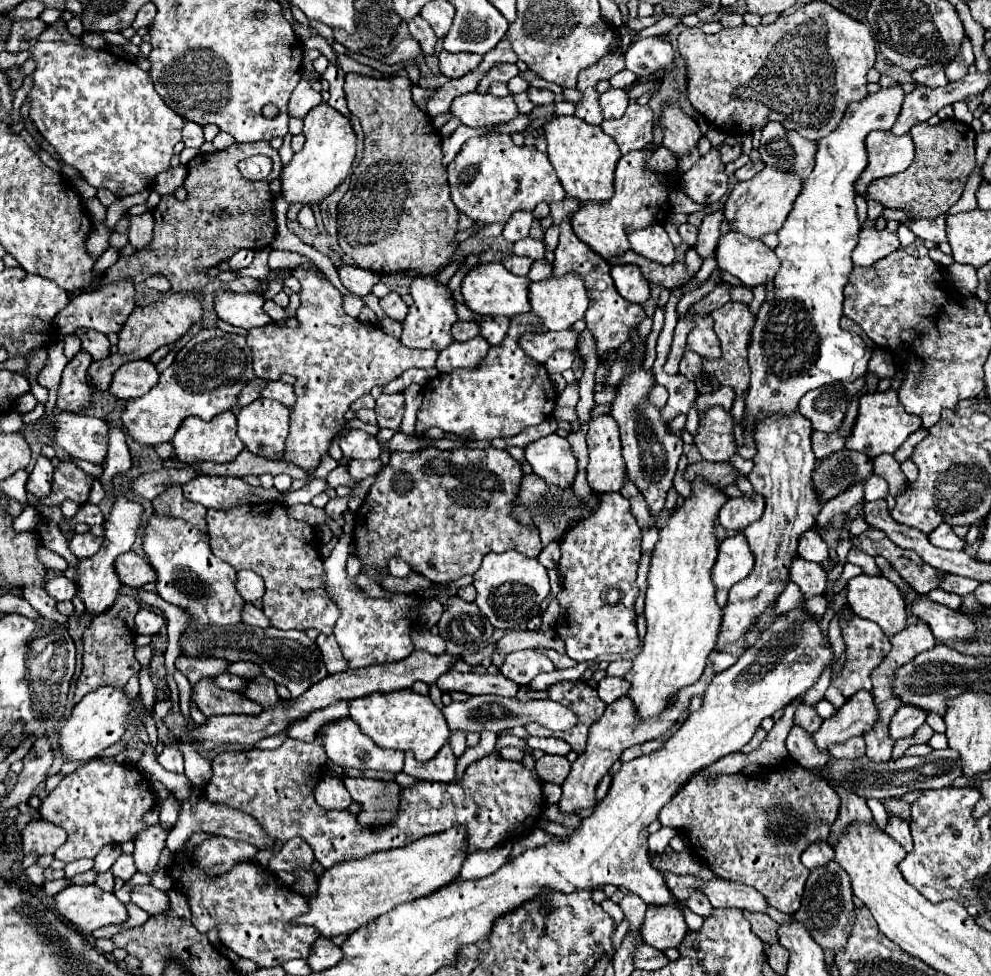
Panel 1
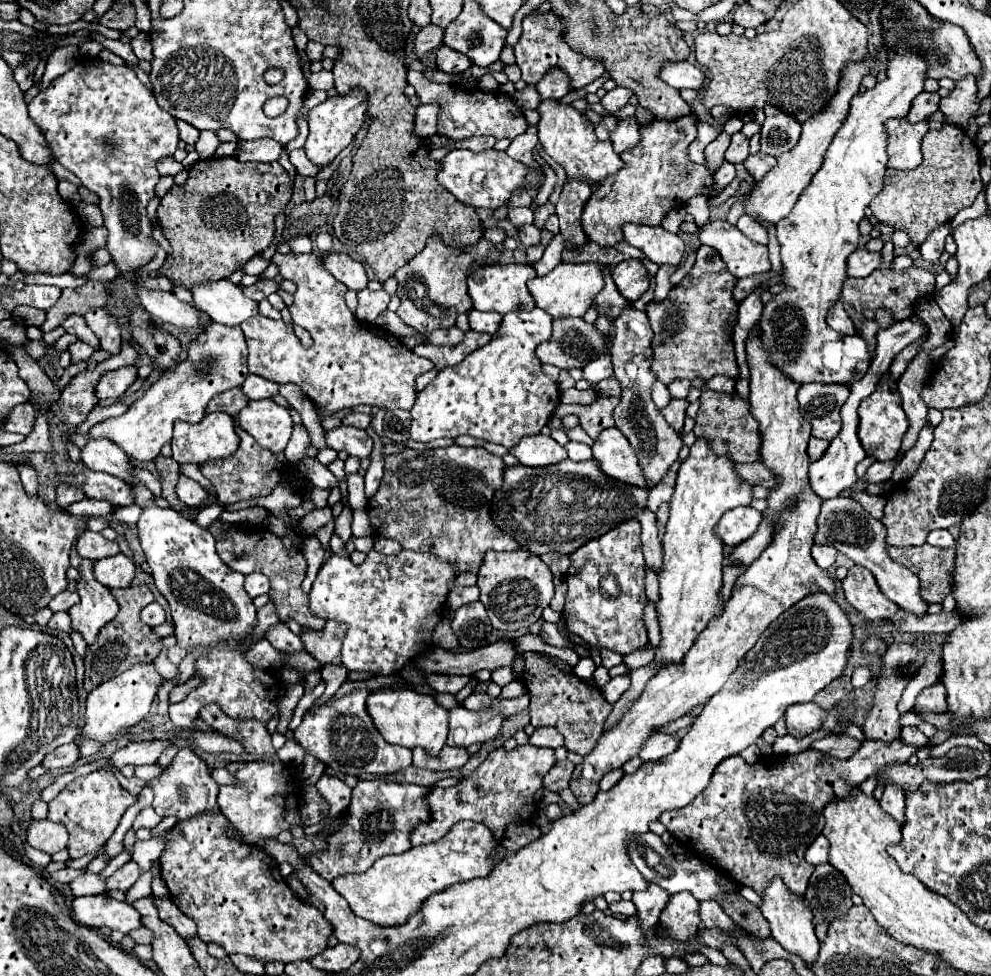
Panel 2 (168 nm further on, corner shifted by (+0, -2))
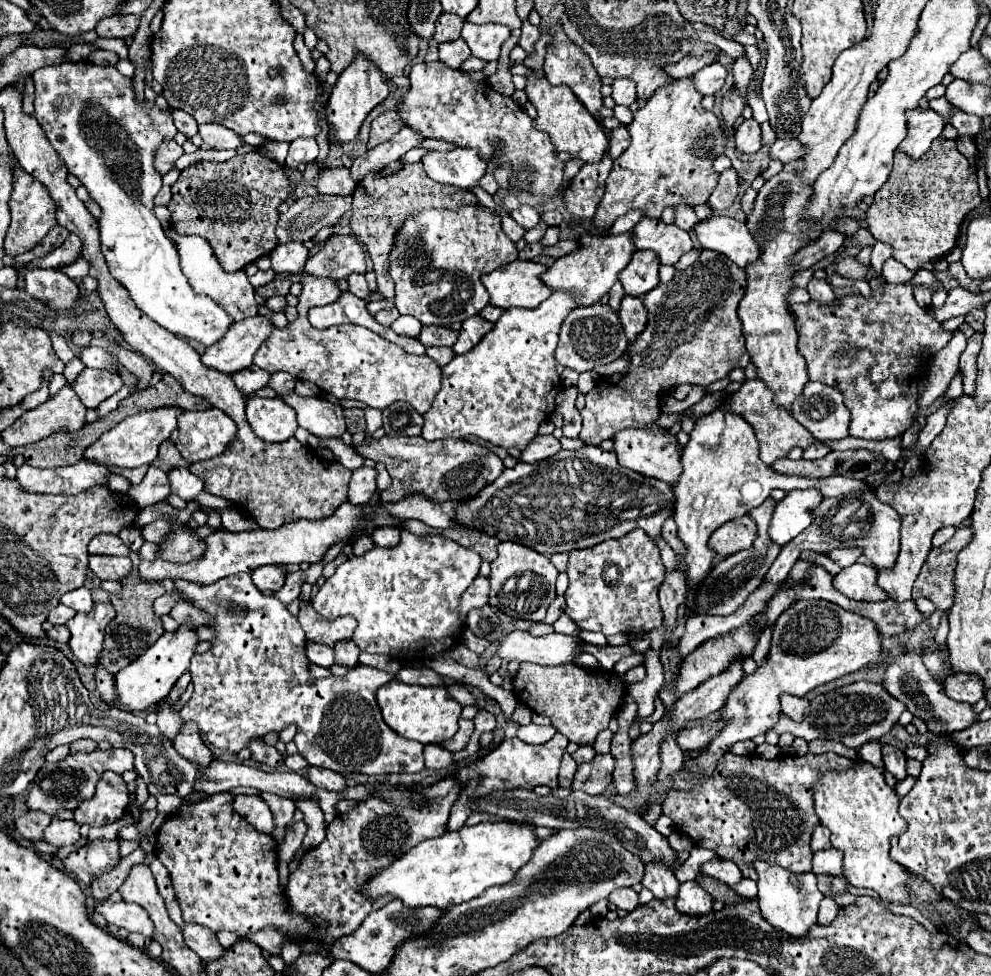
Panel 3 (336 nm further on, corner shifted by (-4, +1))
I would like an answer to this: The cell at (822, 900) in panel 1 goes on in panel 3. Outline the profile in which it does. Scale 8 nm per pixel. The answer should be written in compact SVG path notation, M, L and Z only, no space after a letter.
M819 874L819 876L817 876L817 886L819 886L819 890L821 890L823 896L827 896L827 898L835 898L835 896L847 892L849 882L847 882L843 876Z

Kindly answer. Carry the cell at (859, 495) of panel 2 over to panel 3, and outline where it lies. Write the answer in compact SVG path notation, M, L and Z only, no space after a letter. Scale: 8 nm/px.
M723 408L713 410L711 414L699 418L695 422L693 432L689 434L689 442L683 448L681 456L683 472L673 486L675 492L675 510L673 518L677 522L677 536L685 544L687 552L683 556L685 576L687 576L687 594L685 604L691 610L697 600L699 586L713 570L715 552L709 548L711 534L733 518L741 518L749 514L755 506L763 504L773 488L793 490L793 488L809 488L817 486L827 496L841 496L847 492L867 492L873 488L857 478L849 476L829 476L819 480L799 478L799 476L783 476L773 472L759 460L759 446L753 434L753 428L737 414L731 414Z

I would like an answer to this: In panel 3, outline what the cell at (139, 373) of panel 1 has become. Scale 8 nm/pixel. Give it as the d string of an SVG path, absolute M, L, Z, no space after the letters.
M85 368L73 382L73 390L87 408L97 408L103 400L113 396L123 386L119 372Z

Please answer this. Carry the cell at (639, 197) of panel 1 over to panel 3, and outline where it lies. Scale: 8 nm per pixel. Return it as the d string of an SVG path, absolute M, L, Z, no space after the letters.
M681 78L673 82L671 86L657 90L657 94L653 94L653 98L649 98L649 102L635 112L633 122L627 126L631 134L631 144L613 162L613 170L605 184L603 200L593 216L595 228L599 228L601 232L609 230L613 222L619 216L627 214L631 208L643 210L647 218L661 218L661 212L667 206L679 206L679 204L697 206L709 200L713 188L717 186L717 178L719 178L719 174L713 170L711 164L719 154L723 154L723 148L727 142L725 142L725 134L719 126L717 116L709 110L703 110L701 98L703 96L693 88L691 78Z

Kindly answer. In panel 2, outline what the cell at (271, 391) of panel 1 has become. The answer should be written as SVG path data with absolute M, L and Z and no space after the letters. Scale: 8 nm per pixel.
M249 375L243 385L241 391L247 399L267 399L273 397L275 393L279 393L279 385L265 379L265 377L257 377L257 375Z

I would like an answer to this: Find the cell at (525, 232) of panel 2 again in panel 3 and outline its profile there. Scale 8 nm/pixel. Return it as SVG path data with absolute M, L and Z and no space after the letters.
M521 206L521 208L517 208L517 210L513 210L511 212L511 218L519 224L519 226L523 226L525 230L531 230L531 228L535 228L535 224L541 220L541 216L539 216L539 212L535 210L535 208L531 208L531 206Z

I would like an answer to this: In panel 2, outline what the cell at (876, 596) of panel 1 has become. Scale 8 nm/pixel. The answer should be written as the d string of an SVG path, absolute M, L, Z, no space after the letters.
M853 565L847 573L847 577L841 581L845 599L865 617L865 619L889 619L897 605L889 601L877 587L875 577L869 573L869 569L861 565Z

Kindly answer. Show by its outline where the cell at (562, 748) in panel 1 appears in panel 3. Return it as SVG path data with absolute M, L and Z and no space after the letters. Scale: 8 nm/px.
M527 724L521 726L517 732L517 738L521 738L527 744L545 744L549 742L549 738L553 738L557 734L555 726L537 726L537 724Z

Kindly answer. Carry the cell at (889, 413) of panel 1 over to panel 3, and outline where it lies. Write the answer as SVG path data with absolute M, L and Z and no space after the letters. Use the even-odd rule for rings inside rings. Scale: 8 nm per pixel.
M889 284L885 290L873 290L871 298L863 298L861 294L859 296L845 296L841 300L837 300L837 306L817 306L813 302L807 302L807 304L793 304L793 314L797 316L797 332L799 332L799 352L803 354L805 362L807 362L807 370L809 370L809 378L811 380L817 380L817 382L823 382L827 386L833 386L837 390L843 392L843 402L847 406L847 410L851 412L851 426L849 426L849 434L855 436L855 438L865 438L865 440L887 440L887 438L899 438L909 426L911 426L911 420L913 416L917 414L917 396L919 396L919 371L925 373L927 370L927 361L923 357L923 350L928 349L931 354L935 354L937 350L941 350L949 338L951 338L951 332L945 332L941 328L939 322L933 322L933 318L927 316L927 310L921 308L915 298L913 298L913 290L915 286L911 284ZM845 342L849 344L855 344L859 346L859 352L857 352L857 358L829 358L829 354L833 354L833 350L837 350L837 346L845 346Z

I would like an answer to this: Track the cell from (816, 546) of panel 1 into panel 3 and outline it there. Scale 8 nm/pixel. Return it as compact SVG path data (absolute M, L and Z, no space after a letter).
M843 548L843 550L831 550L829 554L827 554L833 562L837 562L839 566L851 566L851 564L855 564L859 558L861 558L861 550L857 550L857 548Z

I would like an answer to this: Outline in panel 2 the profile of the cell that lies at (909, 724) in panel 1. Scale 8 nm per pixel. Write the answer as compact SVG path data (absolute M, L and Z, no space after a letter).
M937 683L933 687L927 687L915 701L919 707L927 711L947 711L947 701L945 701L945 685Z

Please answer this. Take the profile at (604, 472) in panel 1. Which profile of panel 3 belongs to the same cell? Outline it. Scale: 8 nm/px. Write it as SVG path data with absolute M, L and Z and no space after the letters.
M627 428L627 430L621 430L613 436L613 450L615 450L617 460L619 460L621 466L625 466L629 470L635 470L643 476L669 482L669 484L677 482L677 478L681 474L681 456L679 456L675 444L677 444L677 438L671 436L669 432L655 434L651 430Z

